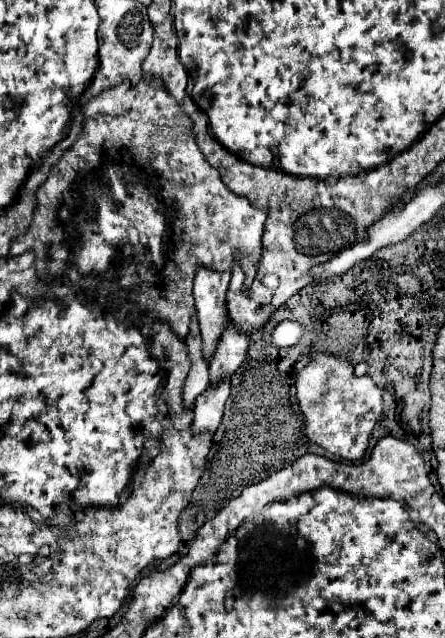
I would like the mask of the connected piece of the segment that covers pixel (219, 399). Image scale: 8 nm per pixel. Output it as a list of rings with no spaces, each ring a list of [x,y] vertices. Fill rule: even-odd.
[[[225,380],[225,384],[217,384],[217,388],[205,388],[205,392],[197,396],[193,420],[195,434],[217,430],[227,398],[229,398],[229,380]]]

